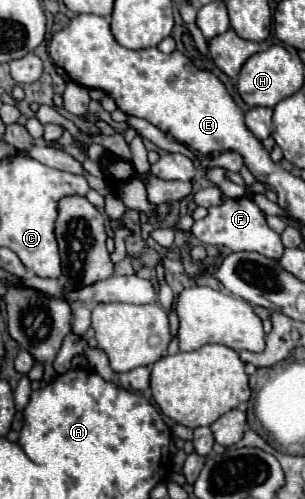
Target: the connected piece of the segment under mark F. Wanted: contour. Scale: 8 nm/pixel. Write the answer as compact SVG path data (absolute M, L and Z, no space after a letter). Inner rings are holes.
M222 195L222 203L210 207L208 215L204 219L194 221L194 225L190 227L190 233L204 245L218 245L218 247L226 247L230 251L256 251L270 259L280 259L282 251L284 251L280 235L268 227L266 215L250 197L230 199L230 197Z

